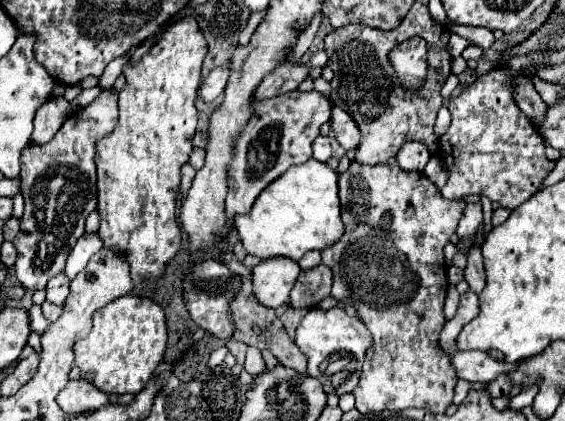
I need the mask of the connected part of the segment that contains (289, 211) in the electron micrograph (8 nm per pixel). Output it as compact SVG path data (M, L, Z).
M310 158L304 166L292 166L288 174L272 182L254 202L248 216L236 220L236 230L248 254L260 260L282 256L298 262L310 250L324 250L336 244L344 234L336 180L338 174L328 164Z

